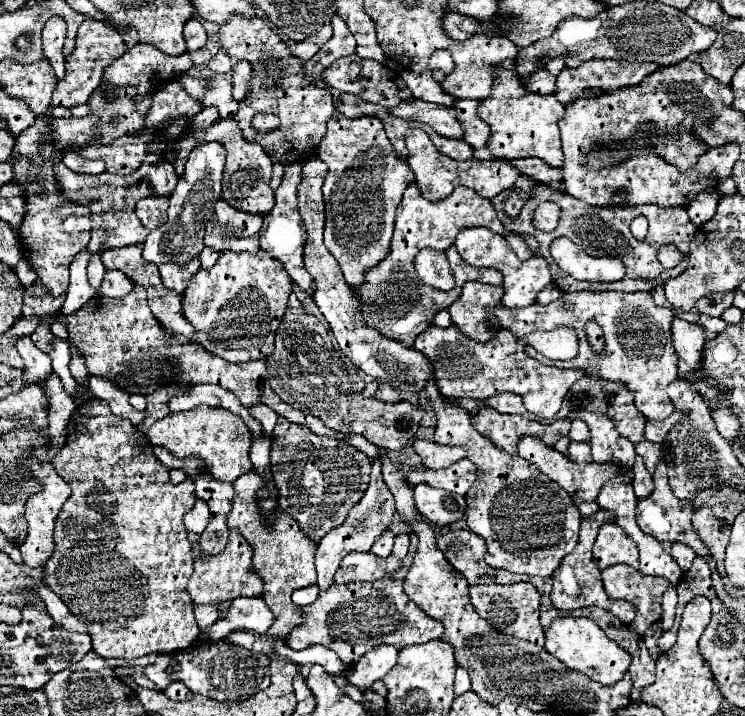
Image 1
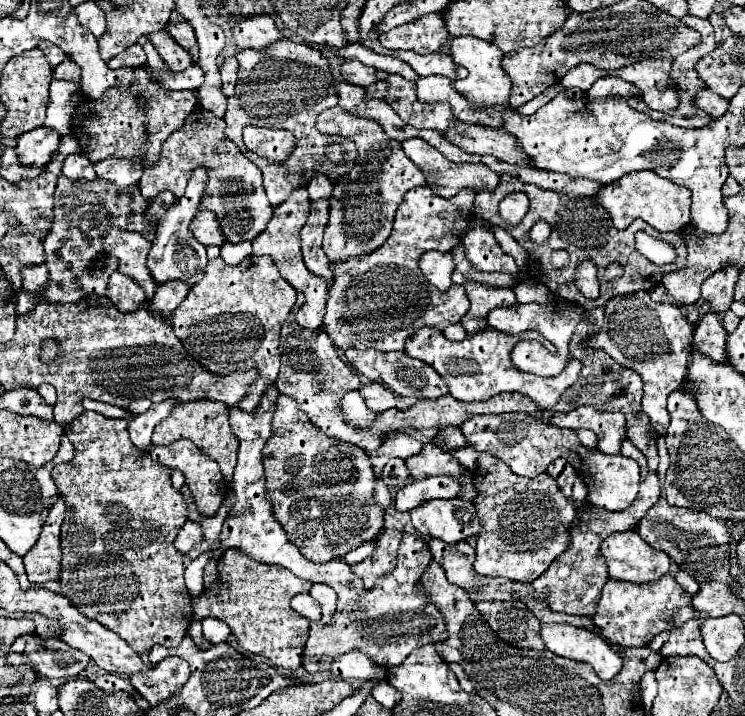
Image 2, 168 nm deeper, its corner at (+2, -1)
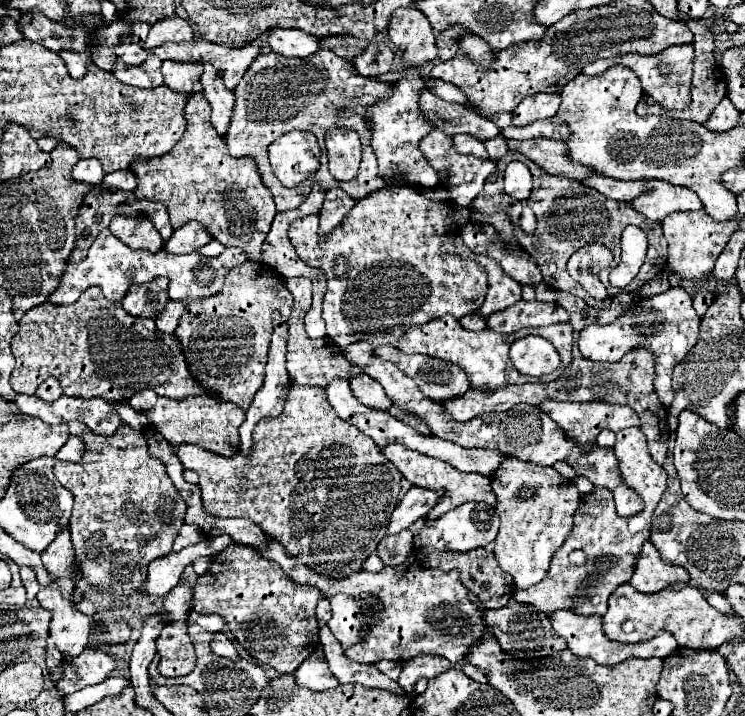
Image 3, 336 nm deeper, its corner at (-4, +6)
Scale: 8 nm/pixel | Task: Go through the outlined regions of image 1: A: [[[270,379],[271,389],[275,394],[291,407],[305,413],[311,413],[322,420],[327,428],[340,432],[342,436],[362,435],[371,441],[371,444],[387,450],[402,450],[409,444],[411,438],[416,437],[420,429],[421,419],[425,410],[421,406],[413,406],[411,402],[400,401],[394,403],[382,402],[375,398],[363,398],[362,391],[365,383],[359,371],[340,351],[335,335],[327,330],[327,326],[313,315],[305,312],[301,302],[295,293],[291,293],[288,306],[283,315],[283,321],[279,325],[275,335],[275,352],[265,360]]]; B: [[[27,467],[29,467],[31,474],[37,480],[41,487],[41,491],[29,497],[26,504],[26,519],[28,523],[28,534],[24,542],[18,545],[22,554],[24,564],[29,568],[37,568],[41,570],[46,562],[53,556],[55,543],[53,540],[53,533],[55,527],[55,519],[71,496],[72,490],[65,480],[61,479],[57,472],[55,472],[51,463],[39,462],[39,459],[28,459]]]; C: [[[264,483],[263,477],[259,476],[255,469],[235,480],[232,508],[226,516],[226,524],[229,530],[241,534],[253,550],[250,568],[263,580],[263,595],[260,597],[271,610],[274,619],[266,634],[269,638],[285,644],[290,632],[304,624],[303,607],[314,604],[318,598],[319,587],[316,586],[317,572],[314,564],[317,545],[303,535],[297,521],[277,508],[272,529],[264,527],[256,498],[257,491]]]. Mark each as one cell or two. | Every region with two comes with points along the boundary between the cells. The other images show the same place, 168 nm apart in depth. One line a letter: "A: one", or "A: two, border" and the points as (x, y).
A: one
B: one
C: two, border (315, 585), (311, 584), (300, 587), (291, 595), (292, 600), (302, 607)

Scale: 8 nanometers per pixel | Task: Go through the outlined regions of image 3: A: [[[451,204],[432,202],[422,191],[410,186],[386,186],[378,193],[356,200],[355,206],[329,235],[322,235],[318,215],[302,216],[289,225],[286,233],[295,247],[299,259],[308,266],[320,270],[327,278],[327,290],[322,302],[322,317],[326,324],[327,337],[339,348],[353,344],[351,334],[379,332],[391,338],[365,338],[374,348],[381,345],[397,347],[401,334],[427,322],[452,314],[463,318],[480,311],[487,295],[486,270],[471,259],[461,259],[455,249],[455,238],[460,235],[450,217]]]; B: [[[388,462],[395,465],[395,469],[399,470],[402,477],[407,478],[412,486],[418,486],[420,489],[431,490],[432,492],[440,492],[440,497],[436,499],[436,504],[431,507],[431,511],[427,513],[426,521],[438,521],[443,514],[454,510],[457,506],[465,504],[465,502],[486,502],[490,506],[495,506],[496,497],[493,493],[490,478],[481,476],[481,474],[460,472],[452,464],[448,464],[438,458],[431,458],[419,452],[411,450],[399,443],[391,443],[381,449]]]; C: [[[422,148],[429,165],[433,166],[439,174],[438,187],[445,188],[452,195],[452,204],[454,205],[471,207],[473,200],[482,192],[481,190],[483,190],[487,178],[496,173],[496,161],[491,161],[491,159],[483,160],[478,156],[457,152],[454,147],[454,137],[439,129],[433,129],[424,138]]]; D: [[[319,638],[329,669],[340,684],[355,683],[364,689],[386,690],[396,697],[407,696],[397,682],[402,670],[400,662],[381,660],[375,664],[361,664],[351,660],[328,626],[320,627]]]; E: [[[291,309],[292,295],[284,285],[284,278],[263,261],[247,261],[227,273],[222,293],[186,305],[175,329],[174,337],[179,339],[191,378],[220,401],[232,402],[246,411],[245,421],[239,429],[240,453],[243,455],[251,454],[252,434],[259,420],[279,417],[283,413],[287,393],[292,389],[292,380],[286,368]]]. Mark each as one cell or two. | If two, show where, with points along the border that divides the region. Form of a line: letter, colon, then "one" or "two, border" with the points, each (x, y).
A: one
B: one
C: one
D: two, border (374, 665), (385, 674), (396, 681)
E: two, border (287, 319), (277, 310), (271, 313), (273, 329), (263, 381), (253, 394), (246, 410)

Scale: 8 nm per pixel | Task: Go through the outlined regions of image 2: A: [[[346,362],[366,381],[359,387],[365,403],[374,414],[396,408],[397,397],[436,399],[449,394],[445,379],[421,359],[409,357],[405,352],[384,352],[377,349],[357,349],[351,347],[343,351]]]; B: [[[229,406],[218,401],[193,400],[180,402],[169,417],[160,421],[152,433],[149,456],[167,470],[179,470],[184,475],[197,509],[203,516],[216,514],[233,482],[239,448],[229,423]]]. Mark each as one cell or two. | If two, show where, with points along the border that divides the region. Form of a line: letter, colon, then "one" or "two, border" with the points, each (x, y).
A: two, border (366, 381), (379, 380), (397, 396)
B: two, border (152, 444), (165, 445), (178, 438), (188, 438), (218, 464), (221, 477), (228, 486)

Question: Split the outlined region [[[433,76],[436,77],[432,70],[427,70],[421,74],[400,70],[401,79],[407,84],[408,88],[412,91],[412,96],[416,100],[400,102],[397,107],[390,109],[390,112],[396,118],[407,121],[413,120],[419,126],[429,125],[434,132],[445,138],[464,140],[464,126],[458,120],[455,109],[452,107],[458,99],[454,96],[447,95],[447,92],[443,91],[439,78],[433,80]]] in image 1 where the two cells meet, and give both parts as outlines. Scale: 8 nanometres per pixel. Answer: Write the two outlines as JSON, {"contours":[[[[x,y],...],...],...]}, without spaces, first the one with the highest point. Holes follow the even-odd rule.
{"contours":[[[[400,70],[400,77],[412,91],[412,96],[418,100],[431,102],[432,104],[442,104],[442,106],[452,107],[458,99],[447,95],[443,91],[439,78],[433,80],[435,76],[432,70],[427,70],[421,74],[407,70]]],[[[424,100],[403,101],[390,112],[396,118],[413,120],[419,126],[429,125],[430,128],[445,138],[464,140],[464,126],[458,120],[453,107],[432,104]]]]}

